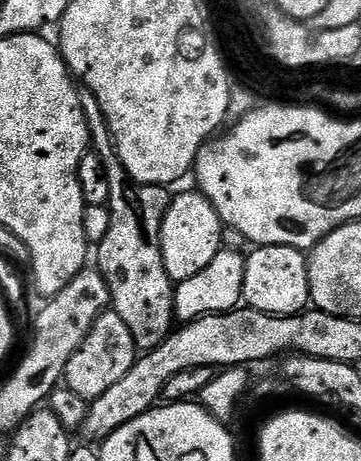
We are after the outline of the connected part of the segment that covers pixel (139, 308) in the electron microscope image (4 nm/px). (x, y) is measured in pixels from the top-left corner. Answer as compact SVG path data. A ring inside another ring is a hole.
M77 86L77 95L81 98L81 107L89 125L89 136L92 149L108 164L111 196L109 197L109 215L111 228L107 236L96 243L96 269L100 270L103 280L107 280L112 313L127 324L133 342L138 351L153 350L168 338L175 329L173 312L174 279L167 272L161 255L161 221L171 201L171 194L164 186L152 186L137 182L121 167L117 161L117 149L109 131L109 122L99 108L99 100L86 86Z

